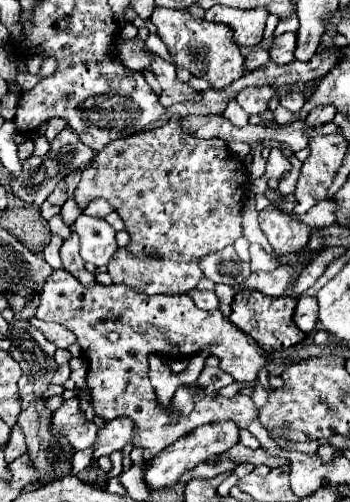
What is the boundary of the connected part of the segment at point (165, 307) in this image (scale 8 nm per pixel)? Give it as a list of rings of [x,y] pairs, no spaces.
[[[56,269],[42,289],[36,317],[60,323],[78,337],[78,345],[88,359],[88,385],[92,391],[94,413],[102,419],[114,419],[120,415],[130,417],[136,423],[132,443],[146,451],[146,459],[154,457],[158,451],[200,425],[234,421],[238,429],[248,429],[252,421],[258,421],[258,407],[248,395],[236,395],[234,399],[216,395],[210,399],[200,391],[194,395],[194,411],[190,413],[190,419],[174,419],[174,423],[170,407],[160,409],[156,405],[156,395],[146,375],[150,353],[192,357],[194,353],[208,349],[210,355],[218,357],[218,367],[234,375],[236,381],[256,381],[258,371],[266,367],[266,351],[230,323],[220,309],[198,309],[190,295],[142,295],[122,285],[106,287],[100,283],[86,287],[66,269]]]

